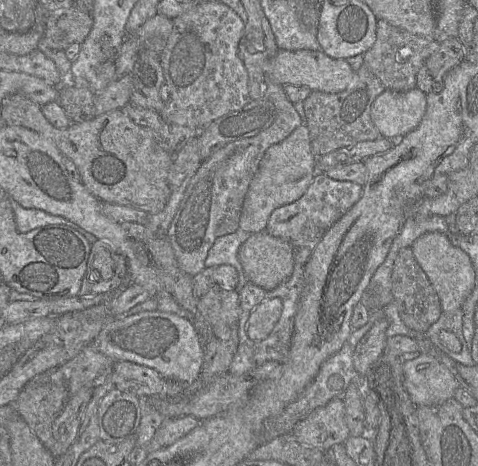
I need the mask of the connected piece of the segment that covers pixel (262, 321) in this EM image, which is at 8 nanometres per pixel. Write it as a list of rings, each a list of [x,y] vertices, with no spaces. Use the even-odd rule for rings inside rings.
[[[274,298],[264,300],[251,312],[246,331],[251,340],[263,340],[268,337],[282,311],[280,300]]]

